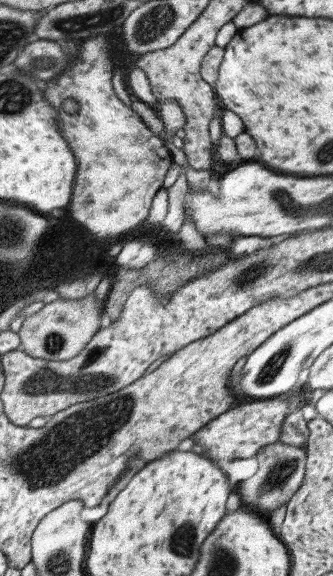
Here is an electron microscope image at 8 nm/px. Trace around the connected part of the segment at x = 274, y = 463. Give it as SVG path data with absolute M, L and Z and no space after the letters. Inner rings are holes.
M279 441L262 447L255 455L258 461L258 470L245 481L238 485L242 505L253 507L263 515L270 515L288 504L295 492L301 487L305 475L306 448L295 447L291 444L284 444Z

